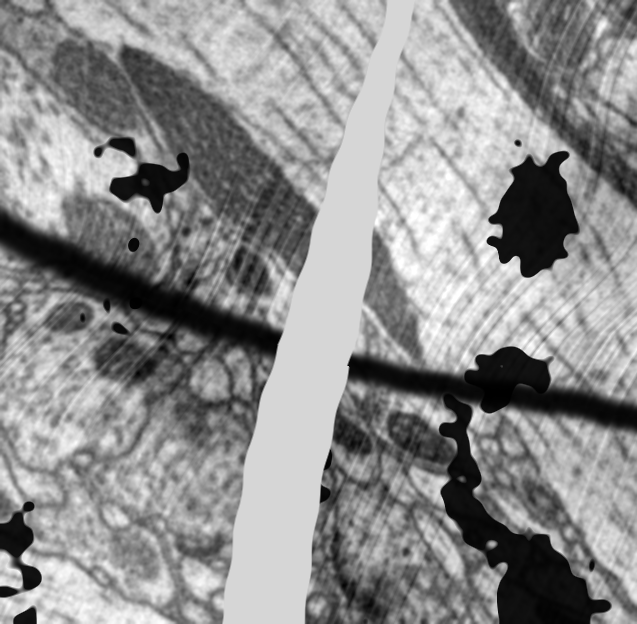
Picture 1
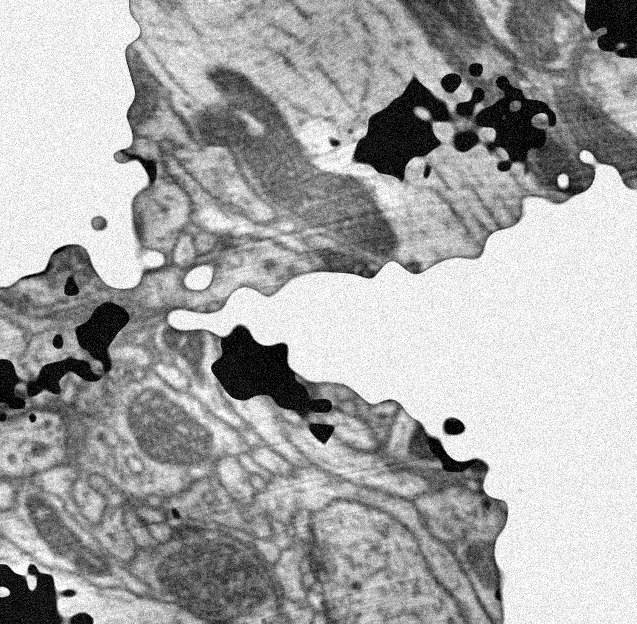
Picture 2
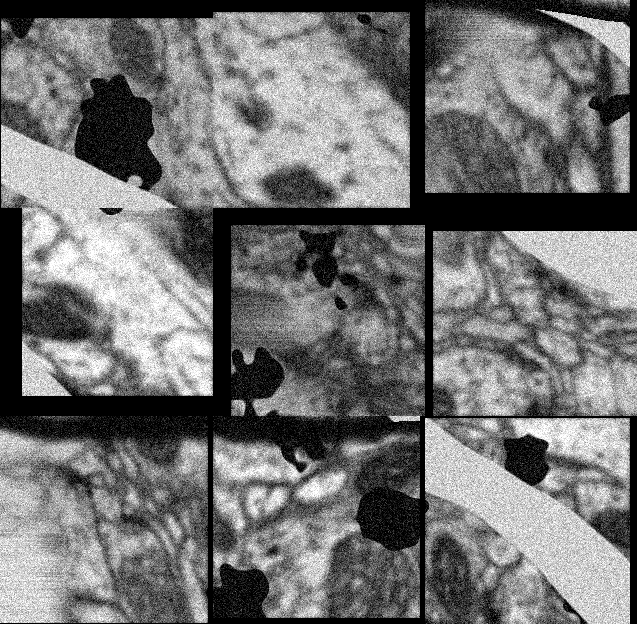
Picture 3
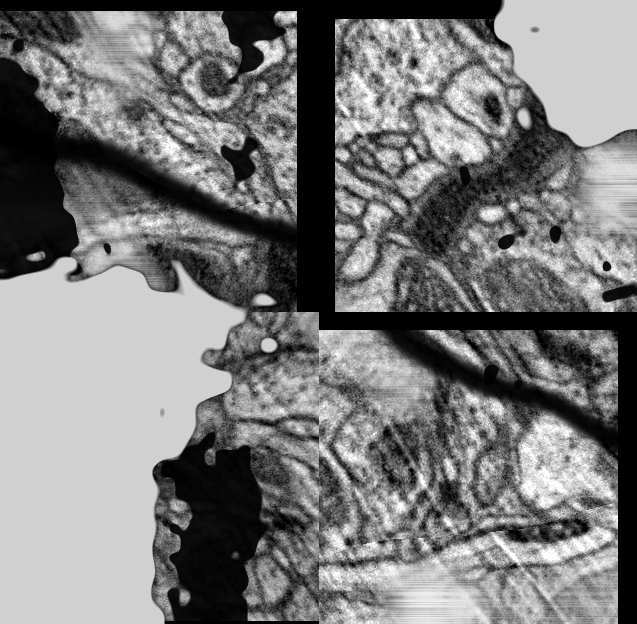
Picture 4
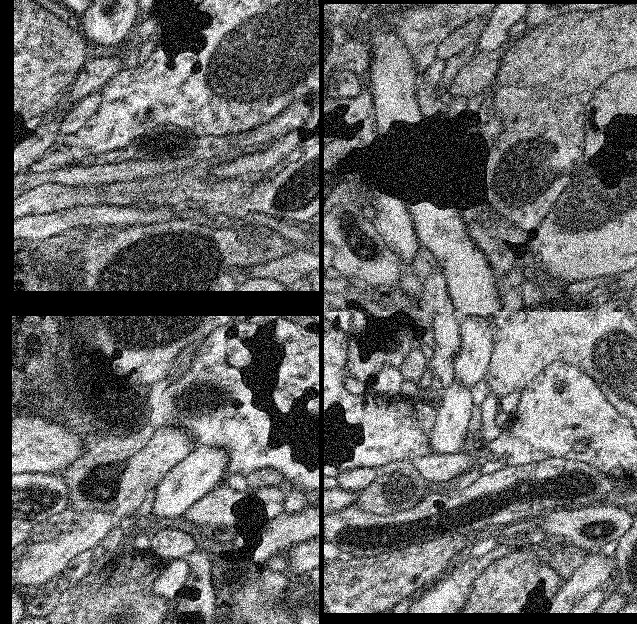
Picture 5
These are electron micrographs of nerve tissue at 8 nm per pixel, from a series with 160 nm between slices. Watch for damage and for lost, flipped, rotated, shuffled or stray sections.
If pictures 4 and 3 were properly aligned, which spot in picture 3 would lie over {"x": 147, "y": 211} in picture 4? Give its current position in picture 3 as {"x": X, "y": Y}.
{"x": 54, "y": 238}

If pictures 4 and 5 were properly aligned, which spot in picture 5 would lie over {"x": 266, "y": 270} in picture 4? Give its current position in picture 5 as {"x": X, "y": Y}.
{"x": 83, "y": 252}

